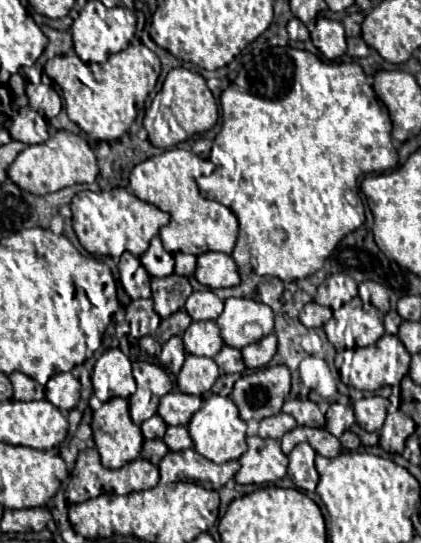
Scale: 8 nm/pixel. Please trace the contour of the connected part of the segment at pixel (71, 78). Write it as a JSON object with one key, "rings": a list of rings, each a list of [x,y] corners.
{"rings":[[[136,42],[124,52],[110,56],[104,64],[86,64],[77,55],[62,55],[48,60],[44,70],[62,90],[68,118],[86,130],[90,138],[110,142],[128,132],[139,111],[136,103],[145,102],[154,90],[160,74],[160,60],[152,50]]]}

